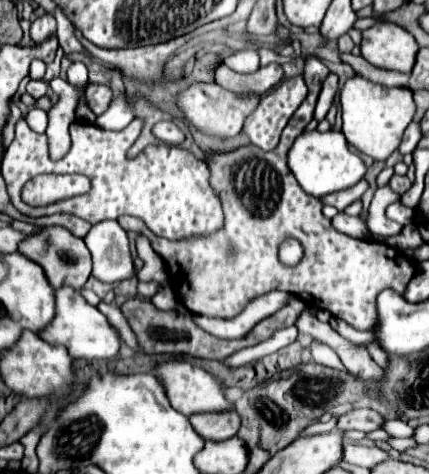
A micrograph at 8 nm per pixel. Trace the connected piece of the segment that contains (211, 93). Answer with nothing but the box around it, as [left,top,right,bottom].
[178,82,260,138]

